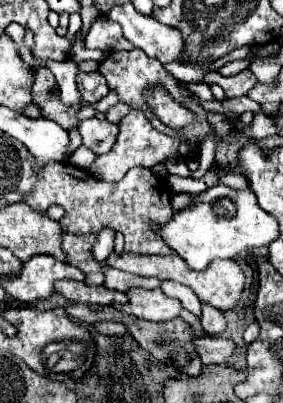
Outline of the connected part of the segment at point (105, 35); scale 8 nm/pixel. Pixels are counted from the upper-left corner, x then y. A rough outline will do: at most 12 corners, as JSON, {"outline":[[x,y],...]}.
{"outline":[[104,17],[90,27],[86,49],[130,51],[118,23]]}

